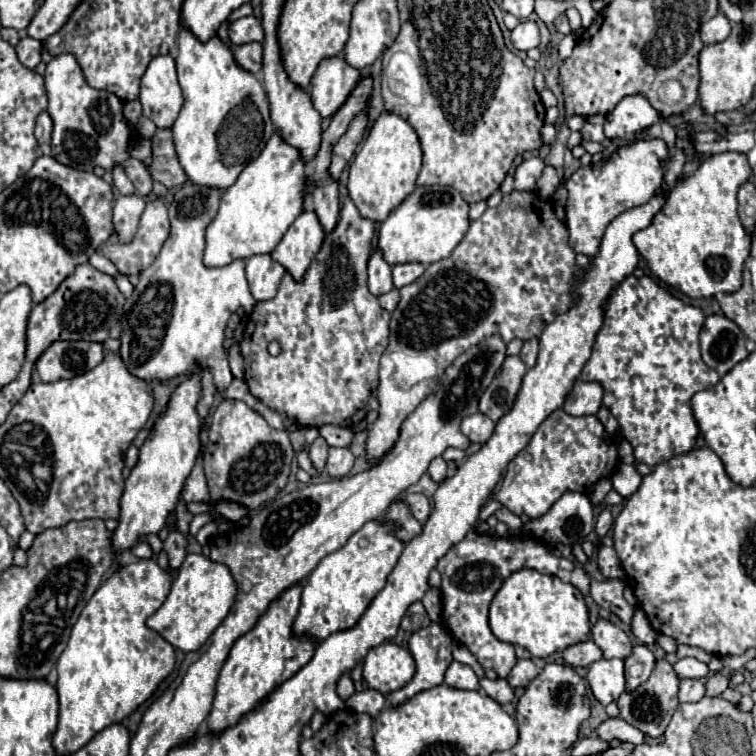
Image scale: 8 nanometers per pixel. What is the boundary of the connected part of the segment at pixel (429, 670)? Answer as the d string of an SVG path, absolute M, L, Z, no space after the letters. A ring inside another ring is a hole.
M431 622L427 628L417 630L409 638L409 652L415 658L417 672L407 686L403 686L401 690L391 692L387 696L391 706L401 706L403 702L413 698L415 694L419 694L427 688L439 686L443 682L445 670L453 660L453 658L441 658L445 652L449 654L447 640L449 640L449 636L445 634L441 624L437 624L437 622Z

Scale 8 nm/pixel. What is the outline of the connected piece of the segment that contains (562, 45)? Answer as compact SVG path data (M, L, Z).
M567 34L567 36L565 36L561 42L559 42L559 48L557 48L559 58L561 58L561 60L569 58L569 56L571 56L573 46L575 46L575 36L573 36L573 34Z

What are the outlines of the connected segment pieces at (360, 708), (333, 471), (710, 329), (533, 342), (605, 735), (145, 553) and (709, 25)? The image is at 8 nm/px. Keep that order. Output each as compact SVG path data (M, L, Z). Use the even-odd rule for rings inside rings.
M363 690L363 692L353 694L345 702L345 706L347 706L347 710L369 714L371 718L377 718L379 712L385 708L385 696L377 690Z
M329 448L329 458L325 470L331 478L343 478L353 468L353 454L349 448Z
M721 314L707 316L699 340L703 362L719 376L725 376L737 362L745 360L749 354L741 328Z
M531 338L531 340L527 340L523 344L519 358L525 362L527 368L533 368L535 362L537 362L537 352L539 352L539 340L537 338Z
M607 718L597 730L595 736L601 740L621 740L621 742L629 742L629 744L643 744L645 742L645 734L641 730L635 730L631 724L623 722L621 718Z
M139 540L135 546L129 548L129 552L131 552L133 556L137 556L137 558L151 558L151 556L153 556L153 550L151 550L149 542L145 542L145 540Z
M719 12L719 14L713 16L711 20L707 20L707 22L701 26L699 32L701 32L701 40L703 40L705 44L717 44L717 42L723 42L723 40L729 36L731 24L729 24L727 16Z

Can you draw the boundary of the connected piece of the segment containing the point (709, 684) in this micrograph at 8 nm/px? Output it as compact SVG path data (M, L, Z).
M717 672L717 674L713 674L713 676L707 678L705 688L707 688L707 696L719 696L723 690L729 688L729 678Z

